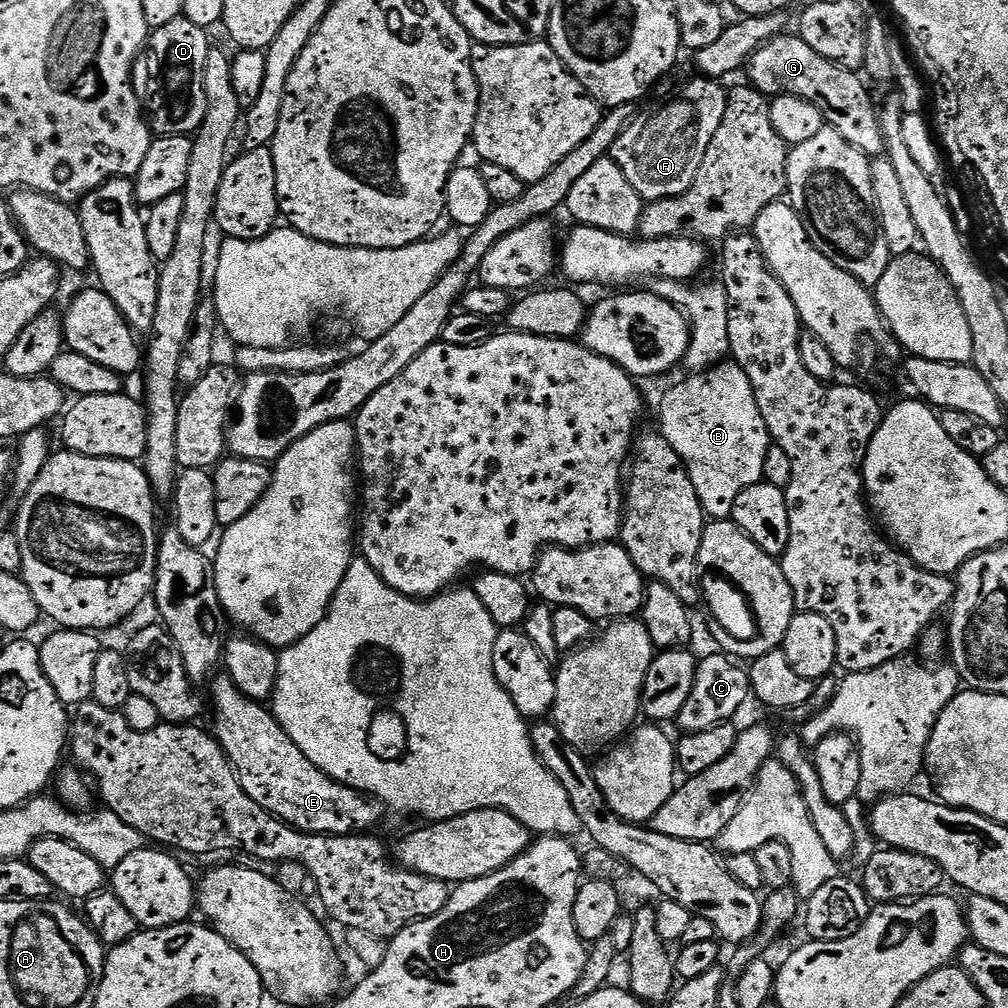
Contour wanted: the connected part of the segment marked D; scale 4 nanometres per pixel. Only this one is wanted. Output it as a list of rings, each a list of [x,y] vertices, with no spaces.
[[[175,20],[149,35],[144,51],[132,65],[132,86],[157,137],[192,136],[202,126],[206,118],[204,71],[210,51],[208,36],[194,22]]]

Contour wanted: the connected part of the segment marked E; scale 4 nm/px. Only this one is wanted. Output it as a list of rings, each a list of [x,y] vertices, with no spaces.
[[[227,674],[217,675],[211,684],[212,704],[216,707],[214,735],[232,767],[236,769],[242,790],[246,790],[246,794],[250,794],[250,798],[254,798],[258,806],[262,806],[271,816],[277,816],[285,824],[297,828],[299,832],[311,832],[317,836],[355,836],[375,829],[372,827],[386,813],[386,806],[381,800],[369,796],[367,792],[359,792],[357,788],[340,784],[318,770],[318,766],[314,766],[314,762],[310,762],[310,758],[306,758],[306,754],[298,750],[290,734],[282,730],[271,711],[261,701],[242,694],[242,690],[238,690],[236,683]]]

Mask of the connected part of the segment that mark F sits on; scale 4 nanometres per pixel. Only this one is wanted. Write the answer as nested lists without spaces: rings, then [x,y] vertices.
[[[696,74],[693,80],[688,80],[669,100],[648,108],[645,112],[637,111],[629,120],[622,134],[614,142],[611,157],[618,162],[622,174],[638,190],[638,194],[645,202],[665,200],[671,196],[680,196],[694,182],[706,154],[710,150],[710,142],[714,142],[714,134],[718,134],[718,126],[722,126],[722,118],[726,114],[728,92],[723,83],[703,74]]]

